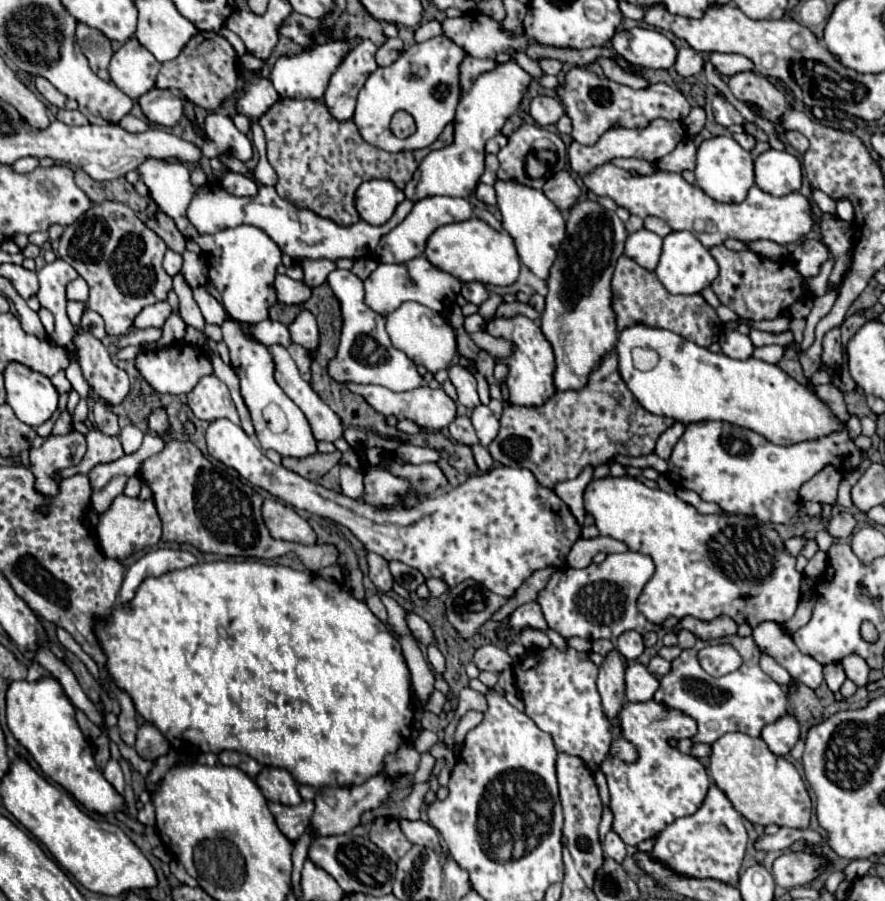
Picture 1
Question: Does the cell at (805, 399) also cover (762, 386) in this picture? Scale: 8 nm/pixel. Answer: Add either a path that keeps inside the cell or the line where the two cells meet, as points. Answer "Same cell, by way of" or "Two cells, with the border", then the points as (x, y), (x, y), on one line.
Same cell, by way of (777, 392)

